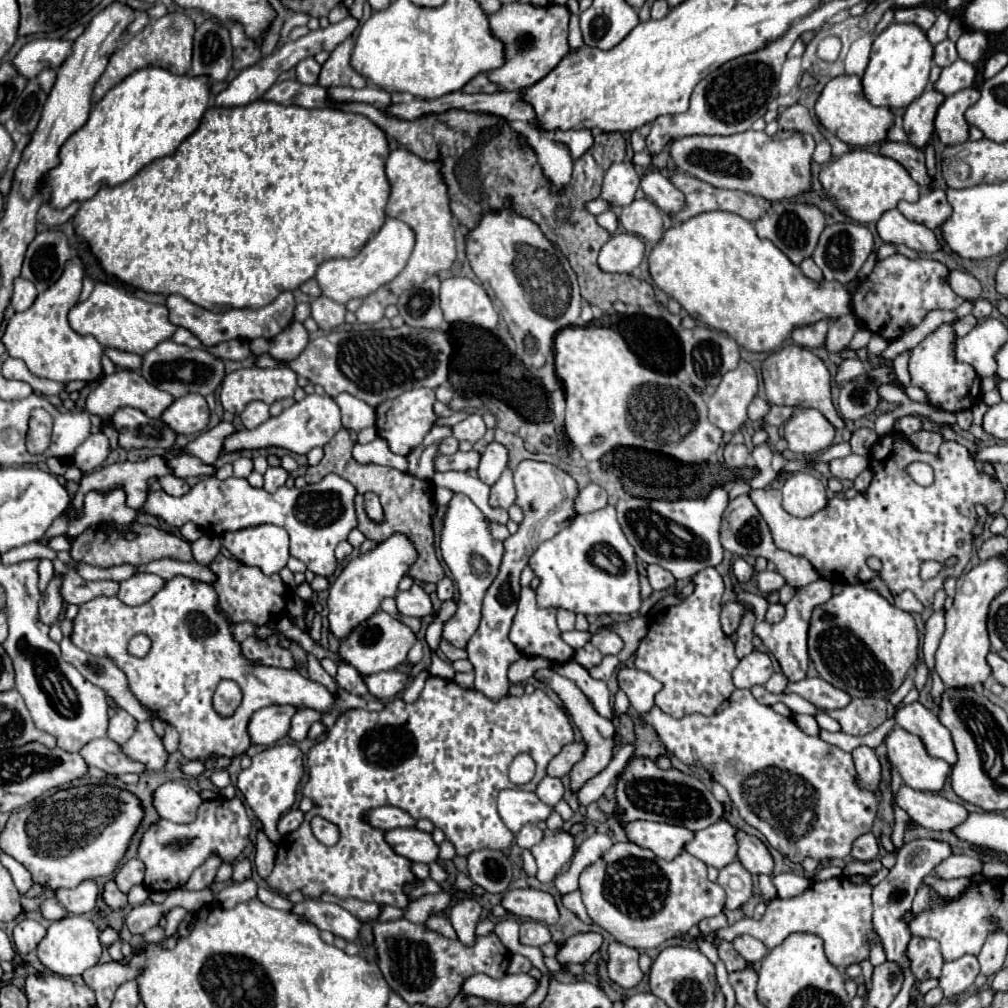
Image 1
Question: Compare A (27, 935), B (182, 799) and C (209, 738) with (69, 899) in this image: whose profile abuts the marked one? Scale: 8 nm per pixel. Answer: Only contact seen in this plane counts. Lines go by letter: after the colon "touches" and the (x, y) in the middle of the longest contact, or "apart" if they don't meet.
A: apart
B: apart
C: apart

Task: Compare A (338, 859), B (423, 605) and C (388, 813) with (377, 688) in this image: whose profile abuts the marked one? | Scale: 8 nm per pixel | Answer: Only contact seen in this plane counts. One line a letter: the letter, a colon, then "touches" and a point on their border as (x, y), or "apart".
A: touches (392, 698)
B: apart
C: apart

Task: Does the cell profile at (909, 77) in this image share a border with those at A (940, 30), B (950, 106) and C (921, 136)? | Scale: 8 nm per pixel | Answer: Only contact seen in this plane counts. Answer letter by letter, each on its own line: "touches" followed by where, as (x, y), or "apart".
A: touches (928, 39)
B: apart
C: touches (917, 96)

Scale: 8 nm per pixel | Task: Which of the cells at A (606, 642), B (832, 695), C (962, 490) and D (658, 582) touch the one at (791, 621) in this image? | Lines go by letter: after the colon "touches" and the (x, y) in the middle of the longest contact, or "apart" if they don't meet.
A: apart
B: touches (798, 680)
C: touches (826, 580)
D: apart

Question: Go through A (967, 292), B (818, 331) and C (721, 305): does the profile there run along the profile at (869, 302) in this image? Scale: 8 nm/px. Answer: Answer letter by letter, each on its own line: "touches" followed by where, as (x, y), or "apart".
A: touches (952, 288)
B: apart
C: touches (850, 303)

